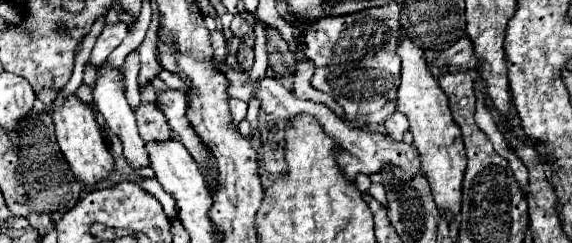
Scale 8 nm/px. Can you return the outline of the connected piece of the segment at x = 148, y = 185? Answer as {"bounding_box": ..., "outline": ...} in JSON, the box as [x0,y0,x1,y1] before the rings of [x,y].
{"bounding_box":[138,179,176,217],"outline":[[[142,179],[138,185],[140,185],[144,191],[148,191],[150,195],[154,195],[154,197],[162,203],[164,213],[166,213],[168,217],[176,217],[176,207],[174,207],[172,197],[162,189],[162,185],[160,185],[156,179]]]}

